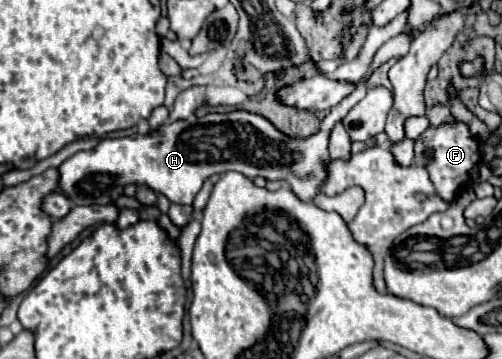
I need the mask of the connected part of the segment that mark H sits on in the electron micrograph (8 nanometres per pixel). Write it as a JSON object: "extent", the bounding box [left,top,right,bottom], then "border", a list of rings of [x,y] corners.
{"extent":[59,26,413,206],"border":[[[407,26],[399,36],[385,42],[369,64],[369,72],[361,78],[361,88],[357,88],[351,96],[339,102],[329,116],[321,122],[321,130],[309,138],[295,140],[279,132],[269,120],[259,114],[251,114],[245,110],[237,110],[231,114],[207,114],[205,118],[187,118],[177,122],[167,122],[149,134],[133,134],[125,138],[107,138],[99,146],[87,152],[77,152],[67,158],[59,170],[59,192],[65,194],[73,206],[85,204],[107,204],[109,190],[117,184],[147,184],[151,190],[161,192],[171,203],[193,204],[193,198],[201,190],[203,182],[211,174],[221,172],[241,172],[247,178],[255,178],[255,174],[265,180],[285,180],[291,190],[301,200],[313,200],[313,196],[321,190],[321,184],[327,176],[325,164],[329,162],[327,140],[329,132],[367,92],[367,78],[387,60],[401,58],[409,52],[413,28]]]}

